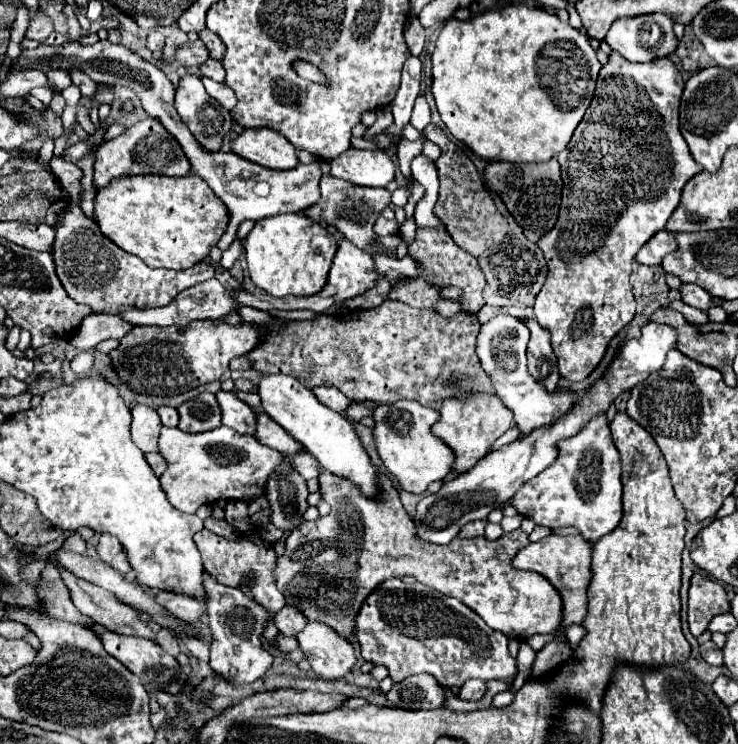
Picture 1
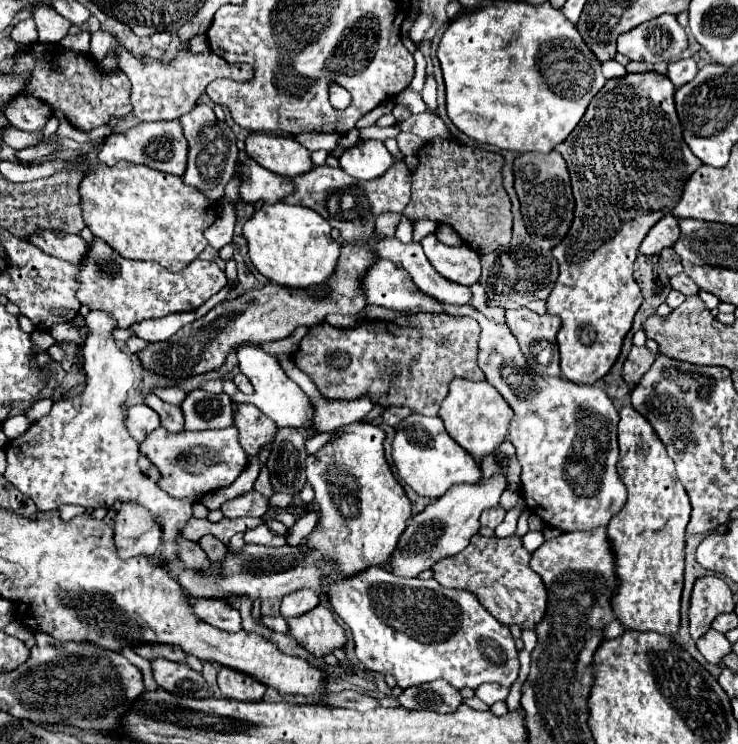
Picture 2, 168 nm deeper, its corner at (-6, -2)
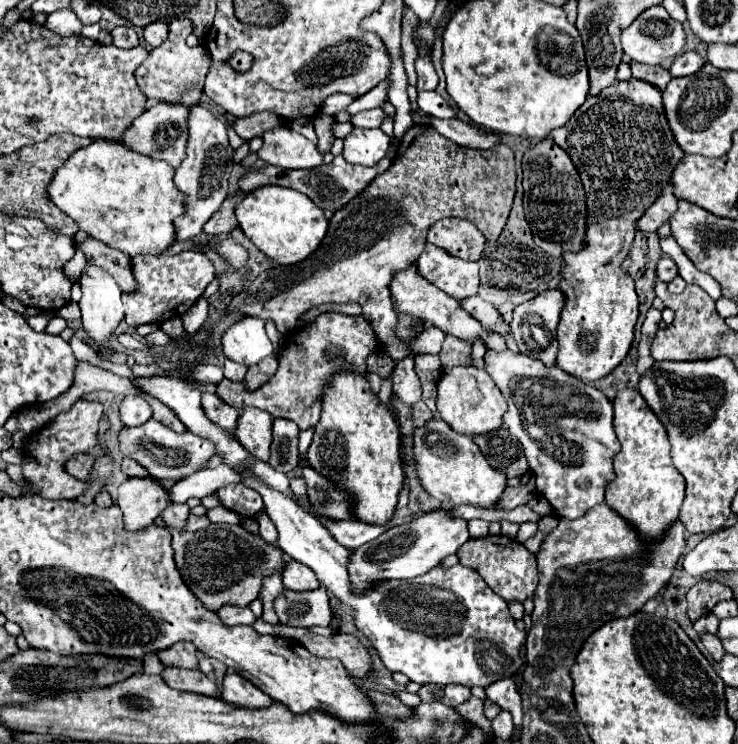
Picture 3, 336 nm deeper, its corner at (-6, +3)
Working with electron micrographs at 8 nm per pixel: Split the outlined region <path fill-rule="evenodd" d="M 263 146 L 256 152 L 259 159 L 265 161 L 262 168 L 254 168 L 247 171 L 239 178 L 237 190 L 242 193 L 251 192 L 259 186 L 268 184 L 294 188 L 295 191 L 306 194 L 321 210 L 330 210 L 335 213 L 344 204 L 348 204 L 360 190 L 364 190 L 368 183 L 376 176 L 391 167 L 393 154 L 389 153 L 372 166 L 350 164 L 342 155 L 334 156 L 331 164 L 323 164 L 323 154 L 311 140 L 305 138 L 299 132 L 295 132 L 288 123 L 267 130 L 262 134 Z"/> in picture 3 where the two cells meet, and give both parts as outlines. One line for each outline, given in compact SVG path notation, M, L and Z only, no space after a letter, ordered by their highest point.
M288 123L277 126L273 130L267 130L262 137L263 146L256 153L259 159L267 164L284 169L311 169L323 164L323 154L319 152L317 146L299 132L292 130Z
M389 153L375 165L361 166L350 164L342 155L334 157L331 164L321 164L319 167L311 169L284 169L265 163L262 168L257 168L257 170L253 168L247 171L244 176L241 176L236 188L242 191L243 194L268 184L294 188L295 191L306 194L311 198L311 201L321 210L330 210L335 213L344 204L348 204L348 201L355 198L360 190L364 190L366 185L372 182L376 176L391 167L392 160L394 160L393 154Z

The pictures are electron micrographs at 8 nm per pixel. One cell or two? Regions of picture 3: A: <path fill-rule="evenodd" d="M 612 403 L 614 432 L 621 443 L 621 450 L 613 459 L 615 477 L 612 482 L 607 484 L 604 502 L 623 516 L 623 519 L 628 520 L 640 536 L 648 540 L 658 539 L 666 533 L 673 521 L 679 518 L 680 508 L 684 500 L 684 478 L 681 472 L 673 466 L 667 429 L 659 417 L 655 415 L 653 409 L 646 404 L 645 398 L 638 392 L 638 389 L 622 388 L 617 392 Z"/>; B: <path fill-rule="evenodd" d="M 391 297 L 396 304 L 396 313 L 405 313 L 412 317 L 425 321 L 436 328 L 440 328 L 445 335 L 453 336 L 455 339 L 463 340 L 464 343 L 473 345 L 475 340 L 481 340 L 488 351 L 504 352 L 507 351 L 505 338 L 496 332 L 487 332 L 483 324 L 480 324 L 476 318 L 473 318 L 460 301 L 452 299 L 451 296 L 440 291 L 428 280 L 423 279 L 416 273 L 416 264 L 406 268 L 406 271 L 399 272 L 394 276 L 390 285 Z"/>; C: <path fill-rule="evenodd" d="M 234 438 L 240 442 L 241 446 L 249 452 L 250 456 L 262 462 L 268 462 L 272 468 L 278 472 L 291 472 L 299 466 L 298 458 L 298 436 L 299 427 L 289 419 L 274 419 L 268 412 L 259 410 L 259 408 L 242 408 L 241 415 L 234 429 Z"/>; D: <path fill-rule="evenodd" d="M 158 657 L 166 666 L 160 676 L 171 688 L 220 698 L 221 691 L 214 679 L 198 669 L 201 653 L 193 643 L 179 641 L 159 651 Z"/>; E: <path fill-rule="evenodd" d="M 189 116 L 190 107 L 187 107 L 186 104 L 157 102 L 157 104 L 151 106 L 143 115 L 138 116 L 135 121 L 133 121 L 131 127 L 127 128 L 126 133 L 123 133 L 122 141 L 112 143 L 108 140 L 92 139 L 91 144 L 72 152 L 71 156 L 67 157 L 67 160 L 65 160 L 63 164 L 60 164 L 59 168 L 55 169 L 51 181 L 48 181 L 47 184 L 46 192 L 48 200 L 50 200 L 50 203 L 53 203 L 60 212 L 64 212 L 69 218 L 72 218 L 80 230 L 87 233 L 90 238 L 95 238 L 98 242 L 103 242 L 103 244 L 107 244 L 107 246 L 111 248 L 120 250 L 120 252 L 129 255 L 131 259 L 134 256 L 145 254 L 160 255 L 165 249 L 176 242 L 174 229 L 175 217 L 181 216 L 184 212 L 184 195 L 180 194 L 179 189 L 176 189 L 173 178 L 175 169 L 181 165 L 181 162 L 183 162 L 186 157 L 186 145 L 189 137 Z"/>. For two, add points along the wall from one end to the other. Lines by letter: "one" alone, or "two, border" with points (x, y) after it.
A: one
B: one
C: two, border (274, 419), (271, 425), (268, 461)
D: two, border (166, 667), (174, 666), (197, 669)
E: two, border (121, 142), (135, 151), (166, 161), (174, 169)

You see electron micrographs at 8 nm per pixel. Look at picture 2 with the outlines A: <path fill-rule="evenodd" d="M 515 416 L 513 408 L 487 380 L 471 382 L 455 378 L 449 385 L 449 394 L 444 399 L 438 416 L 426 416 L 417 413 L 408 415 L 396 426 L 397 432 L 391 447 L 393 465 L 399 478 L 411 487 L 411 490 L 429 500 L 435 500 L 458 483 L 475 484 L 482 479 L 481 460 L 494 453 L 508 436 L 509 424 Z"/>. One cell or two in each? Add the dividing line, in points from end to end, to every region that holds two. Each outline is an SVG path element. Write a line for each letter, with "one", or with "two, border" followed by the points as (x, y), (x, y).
A: two, border (439, 416), (446, 432), (479, 464)

